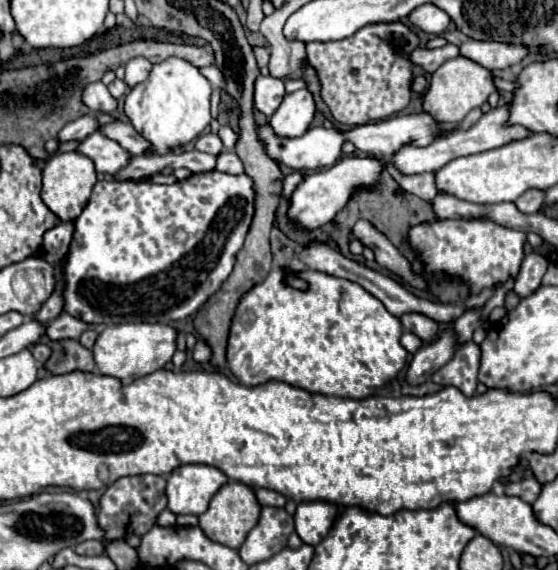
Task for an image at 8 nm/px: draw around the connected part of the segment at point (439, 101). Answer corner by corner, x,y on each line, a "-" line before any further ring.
455,57
447,63
443,63
433,75
431,75
431,83
429,89
423,95
423,109
431,115
437,115
435,119
441,123
453,123
459,125
463,121
463,117
475,109
481,107
487,97
497,91
497,87
493,85
493,75
489,69
481,67
479,63
465,59
465,57

